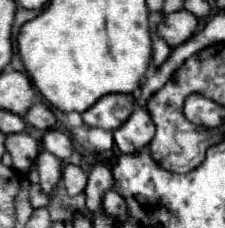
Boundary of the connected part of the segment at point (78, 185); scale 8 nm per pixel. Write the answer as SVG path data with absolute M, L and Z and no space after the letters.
M67 164L63 168L63 182L65 182L67 194L81 194L87 186L87 180L89 180L89 174L81 166Z

